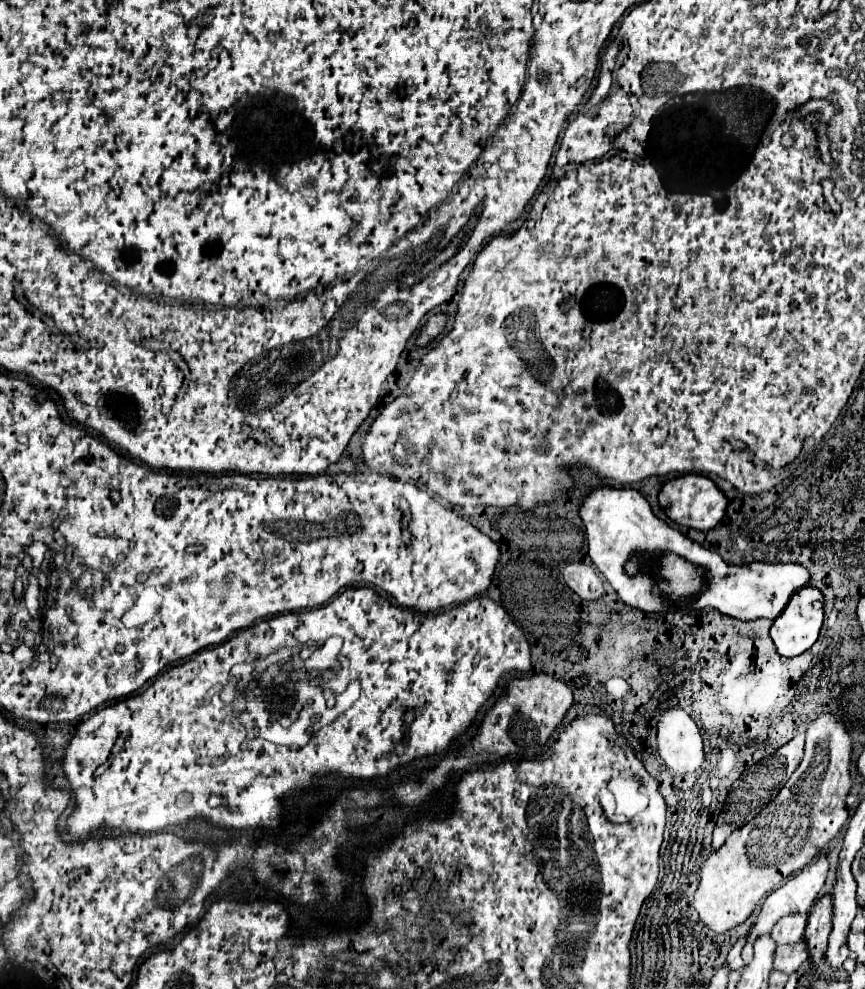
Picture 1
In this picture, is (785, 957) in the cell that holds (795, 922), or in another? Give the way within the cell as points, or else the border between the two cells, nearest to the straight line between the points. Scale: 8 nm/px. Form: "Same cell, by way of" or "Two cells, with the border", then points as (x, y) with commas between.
Two cells, with the border (777, 946), (794, 946), (797, 945), (797, 942), (800, 942), (804, 938)

